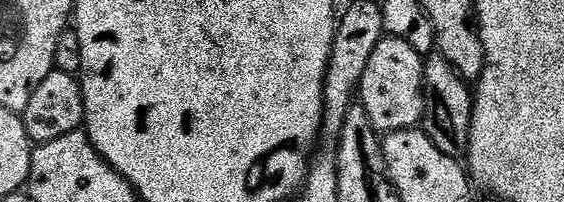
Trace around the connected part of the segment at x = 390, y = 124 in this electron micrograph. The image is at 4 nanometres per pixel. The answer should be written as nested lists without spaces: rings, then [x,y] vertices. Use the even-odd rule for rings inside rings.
[[[386,35],[380,43],[376,43],[376,51],[372,51],[372,59],[368,59],[368,67],[364,67],[364,75],[360,82],[360,104],[368,111],[368,119],[372,119],[379,134],[395,133],[401,129],[413,129],[423,124],[423,113],[426,110],[426,94],[424,92],[425,67],[423,54],[412,51],[404,39]]]

